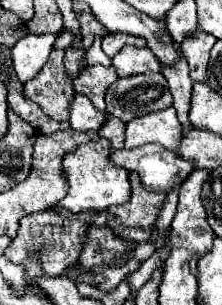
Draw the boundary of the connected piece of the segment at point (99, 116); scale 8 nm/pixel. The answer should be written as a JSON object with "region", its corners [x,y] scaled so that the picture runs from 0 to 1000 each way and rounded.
{"region":[[[333,311],[315,338],[315,416],[342,430],[441,430],[477,397],[477,370],[423,357],[396,318]]]}

